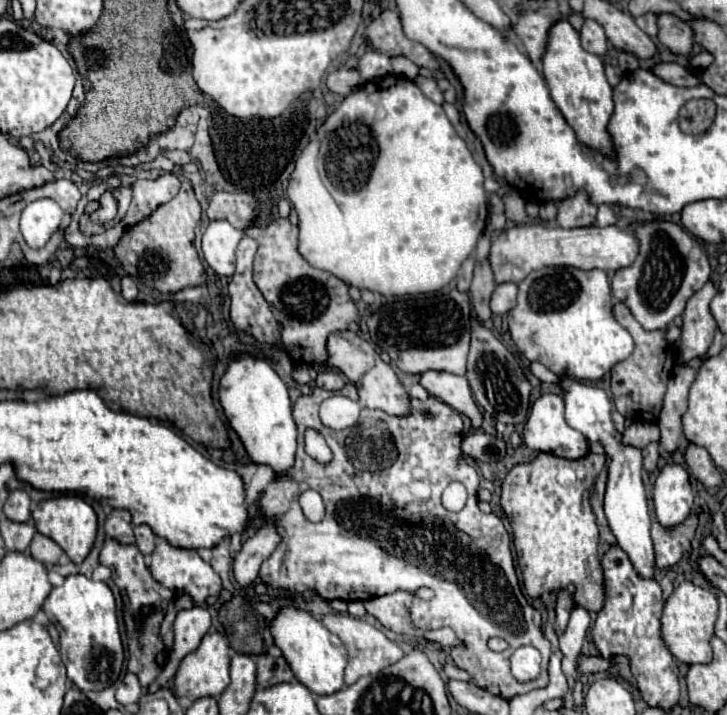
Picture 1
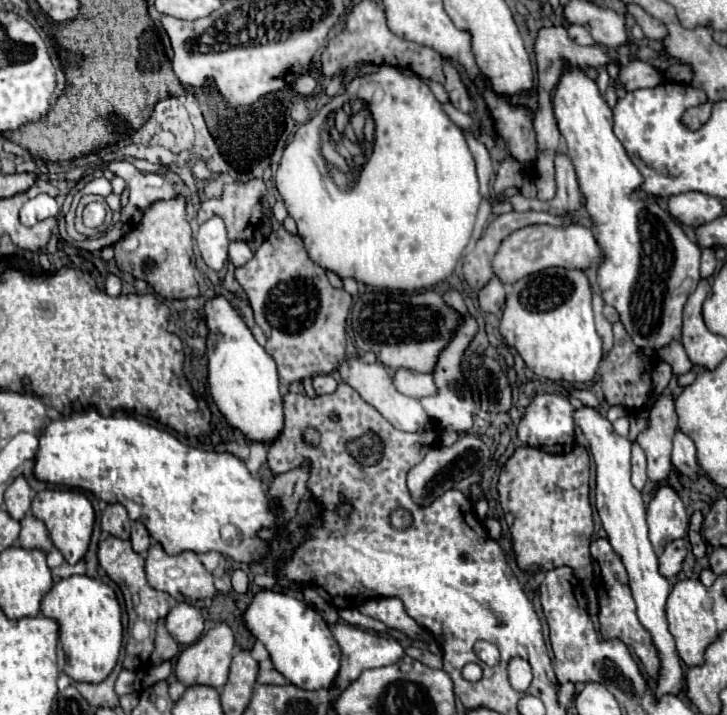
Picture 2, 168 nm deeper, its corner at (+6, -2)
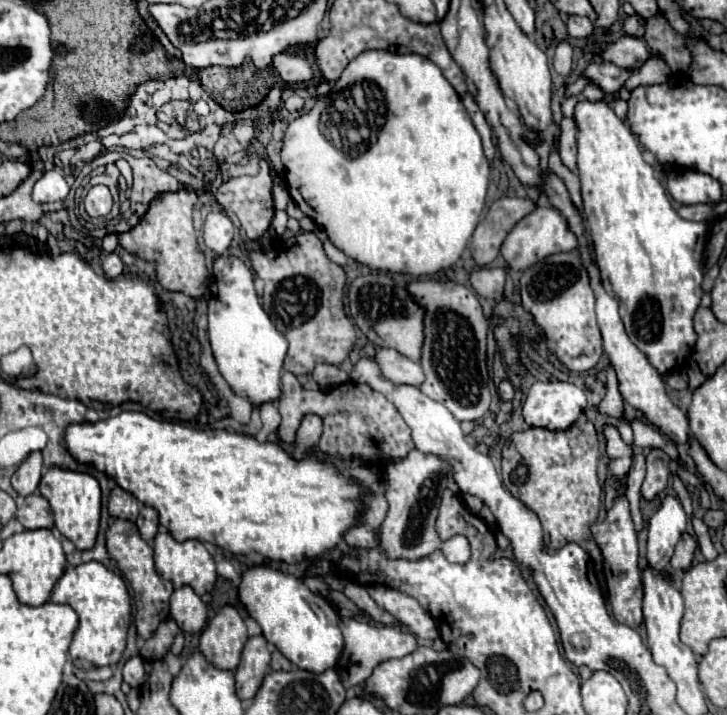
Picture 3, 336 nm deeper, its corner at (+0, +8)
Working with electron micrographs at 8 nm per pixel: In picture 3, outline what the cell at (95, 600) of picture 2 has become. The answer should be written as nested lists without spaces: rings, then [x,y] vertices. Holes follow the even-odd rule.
[[[88,561],[68,569],[52,589],[52,601],[70,605],[80,619],[70,645],[70,659],[80,669],[94,669],[102,665],[116,665],[124,647],[130,627],[130,595],[120,575],[112,573],[98,561]]]

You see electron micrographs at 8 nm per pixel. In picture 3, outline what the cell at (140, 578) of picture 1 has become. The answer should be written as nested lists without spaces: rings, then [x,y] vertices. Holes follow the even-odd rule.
[[[116,519],[110,529],[106,531],[106,547],[110,557],[118,563],[120,571],[124,573],[124,577],[128,579],[132,591],[134,591],[134,601],[136,601],[136,629],[138,629],[138,639],[146,641],[154,635],[154,631],[158,629],[160,621],[168,615],[168,601],[174,593],[174,587],[170,581],[164,581],[156,569],[154,569],[154,561],[152,561],[152,547],[142,541],[138,527],[130,521],[122,521]]]

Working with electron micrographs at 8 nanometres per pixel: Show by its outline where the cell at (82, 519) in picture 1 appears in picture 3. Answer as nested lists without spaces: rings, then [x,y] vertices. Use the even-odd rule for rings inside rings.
[[[52,467],[40,481],[40,495],[48,499],[54,511],[56,529],[66,539],[70,539],[76,545],[76,549],[80,551],[92,549],[96,541],[96,533],[98,533],[98,523],[100,523],[100,485],[98,481],[88,473],[74,473],[74,471]]]

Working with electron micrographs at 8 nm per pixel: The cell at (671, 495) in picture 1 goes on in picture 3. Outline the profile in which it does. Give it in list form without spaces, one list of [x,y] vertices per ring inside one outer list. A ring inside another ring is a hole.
[[[666,495],[648,521],[648,565],[664,571],[670,565],[674,545],[684,533],[688,517],[676,495]]]

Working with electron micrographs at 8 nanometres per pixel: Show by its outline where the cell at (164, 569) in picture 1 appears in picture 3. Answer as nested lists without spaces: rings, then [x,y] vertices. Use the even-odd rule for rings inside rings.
[[[160,531],[154,539],[154,563],[162,579],[168,579],[174,583],[174,587],[192,587],[198,595],[210,593],[216,583],[216,565],[212,555],[206,551],[206,547],[200,541],[184,541],[178,543],[168,531]]]

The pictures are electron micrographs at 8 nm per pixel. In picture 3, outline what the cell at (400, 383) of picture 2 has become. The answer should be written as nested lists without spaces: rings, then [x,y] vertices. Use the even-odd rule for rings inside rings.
[[[380,349],[376,353],[376,361],[378,361],[384,377],[394,383],[406,383],[406,385],[420,387],[426,379],[420,363],[410,361],[408,357],[400,355],[394,349]]]

